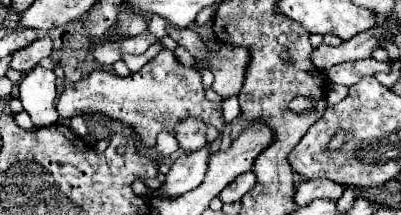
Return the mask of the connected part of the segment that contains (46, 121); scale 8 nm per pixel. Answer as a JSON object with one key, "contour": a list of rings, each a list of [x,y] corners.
{"contour":[[[37,66],[19,84],[19,100],[23,104],[23,110],[31,116],[37,128],[51,126],[59,120],[59,114],[55,110],[55,78],[57,76],[53,74],[53,70]]]}

